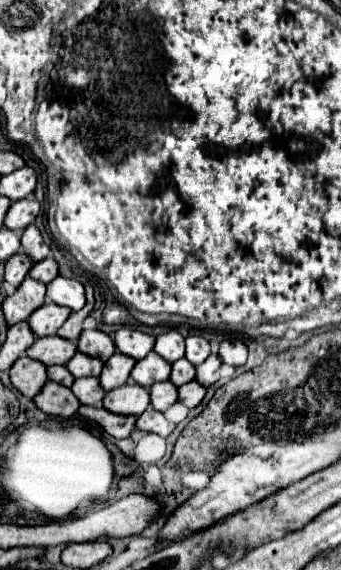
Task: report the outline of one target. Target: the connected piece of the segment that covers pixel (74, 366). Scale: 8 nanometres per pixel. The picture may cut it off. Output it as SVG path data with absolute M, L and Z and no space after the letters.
M76 352L66 366L74 374L74 378L82 378L82 376L98 376L104 368L104 362L100 358L92 358L82 352Z

